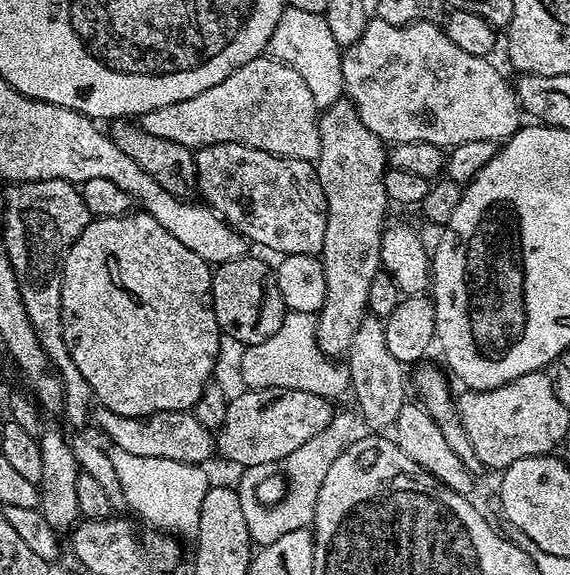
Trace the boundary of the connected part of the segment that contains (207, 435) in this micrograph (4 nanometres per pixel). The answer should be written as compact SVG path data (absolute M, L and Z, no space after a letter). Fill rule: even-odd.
M106 409L94 412L96 423L112 440L114 446L133 453L133 457L161 457L169 461L206 464L206 459L215 451L215 439L212 428L201 425L191 411L162 411L141 417L123 417Z

